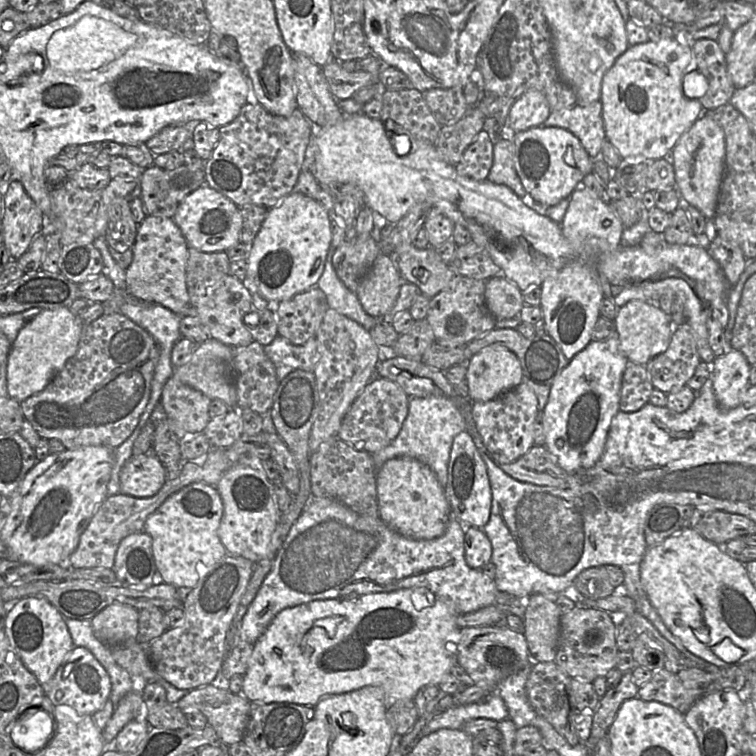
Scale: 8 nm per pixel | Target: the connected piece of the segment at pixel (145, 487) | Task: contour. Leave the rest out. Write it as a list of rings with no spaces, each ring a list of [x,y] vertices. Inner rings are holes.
[[[152,452],[132,455],[120,472],[121,493],[137,498],[156,495],[165,482],[164,464]]]

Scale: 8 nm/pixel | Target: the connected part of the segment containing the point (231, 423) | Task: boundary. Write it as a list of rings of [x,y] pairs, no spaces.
[[[238,408],[211,418],[203,433],[212,447],[228,448],[243,435],[243,420]]]

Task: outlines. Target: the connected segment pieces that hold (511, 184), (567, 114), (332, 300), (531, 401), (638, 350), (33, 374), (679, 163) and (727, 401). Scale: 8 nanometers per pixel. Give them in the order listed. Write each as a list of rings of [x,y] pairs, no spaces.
[[[503,135],[494,140],[493,164],[488,180],[509,187],[519,198],[529,195],[523,187],[514,166],[515,147],[511,136]]]
[[[600,100],[586,106],[575,104],[570,108],[552,111],[543,126],[569,130],[580,140],[591,158],[601,156],[606,135]]]
[[[333,245],[329,248],[324,271],[317,282],[317,287],[326,294],[330,308],[369,331],[378,323],[379,319],[369,315],[363,309],[356,292],[349,290],[339,279],[332,262],[335,249]]]
[[[524,382],[487,402],[472,402],[472,417],[478,434],[491,459],[499,464],[518,460],[534,445],[533,427],[538,413],[538,399]]]
[[[631,300],[619,307],[613,323],[618,335],[619,351],[628,361],[641,365],[646,365],[668,348],[675,328],[671,318],[658,306],[642,300]]]
[[[69,307],[42,310],[19,331],[11,345],[7,362],[8,396],[19,403],[43,391],[75,355],[84,324]]]
[[[703,114],[681,136],[671,155],[681,200],[697,208],[705,218],[713,219],[725,172],[726,141],[723,129],[713,118]]]
[[[729,348],[711,364],[713,390],[724,409],[738,406],[749,386],[750,363],[738,350]]]

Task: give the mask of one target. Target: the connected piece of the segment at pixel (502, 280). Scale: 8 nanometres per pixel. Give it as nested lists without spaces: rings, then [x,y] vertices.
[[[504,276],[490,278],[485,284],[485,304],[495,320],[519,316],[525,305],[523,292]]]

